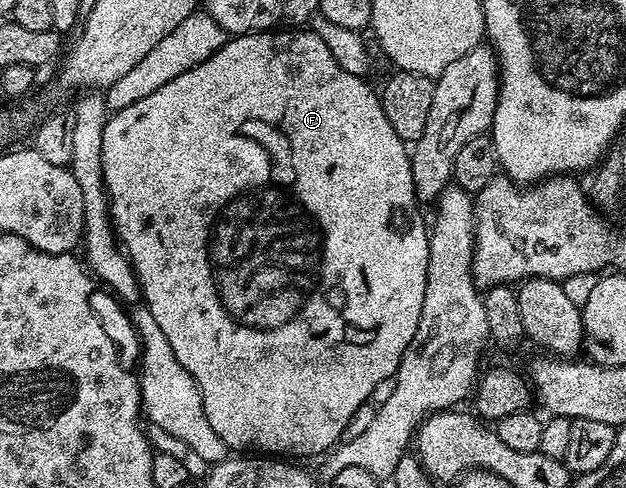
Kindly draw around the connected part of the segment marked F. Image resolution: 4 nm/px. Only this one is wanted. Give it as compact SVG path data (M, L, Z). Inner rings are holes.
M282 28L276 32L239 34L230 37L226 41L225 46L219 48L219 52L215 52L207 60L203 60L203 64L183 72L183 76L175 76L175 80L171 80L167 84L163 84L163 88L151 92L151 96L143 96L143 100L131 104L131 108L123 108L116 111L103 128L103 176L105 177L105 191L109 194L109 205L111 207L111 217L115 233L123 243L123 249L129 261L133 264L133 271L137 274L137 283L141 286L143 305L149 309L151 316L155 316L155 321L159 323L159 328L163 328L163 336L167 336L167 344L171 344L171 352L175 352L175 360L179 360L179 364L183 364L183 368L187 368L187 372L191 372L191 376L203 396L203 412L207 412L207 421L211 423L211 428L215 428L217 435L225 441L226 447L230 451L260 452L265 456L292 456L297 460L305 460L301 458L309 458L312 454L322 453L321 455L324 455L326 452L332 451L342 441L343 435L341 433L348 428L349 421L357 414L357 409L364 402L368 403L372 399L375 387L381 381L396 375L403 352L411 344L411 340L415 336L415 328L419 328L419 316L423 312L423 296L427 288L430 231L427 229L426 219L424 222L421 219L420 212L417 211L419 206L415 184L413 183L413 164L407 144L391 128L391 123L387 120L384 104L381 102L378 91L376 89L373 91L365 81L366 79L362 75L352 74L351 72L346 72L343 68L339 68L339 64L335 61L335 56L331 56L327 44L323 44L323 40L319 40L319 36L313 33L312 29ZM209 242L229 242L229 310L225 307L225 302L221 299L220 292L217 291L217 278L213 275L212 264L209 263ZM312 266L317 269L317 287L314 290L305 291L300 286L300 282L304 280L305 273ZM252 310L266 310L267 313L273 314L273 318L277 322L284 320L284 310L289 314L294 314L290 316L289 322L283 323L282 326L261 327L253 326L252 320L249 319L249 313Z

